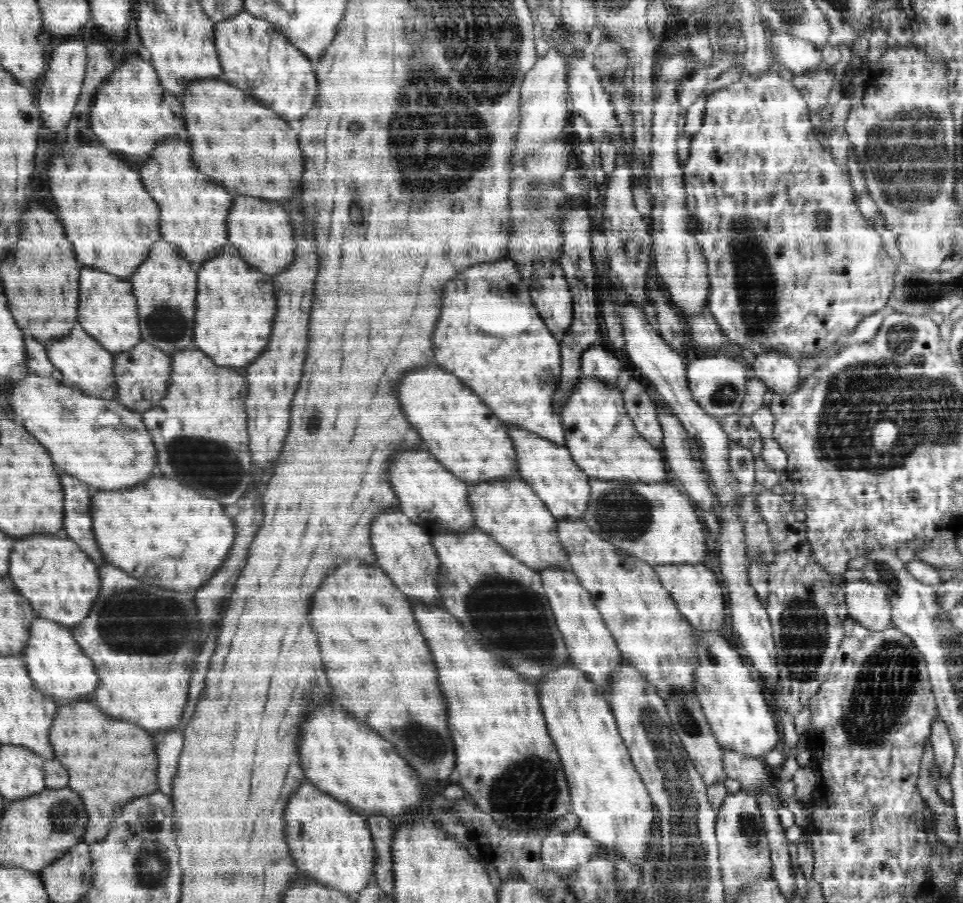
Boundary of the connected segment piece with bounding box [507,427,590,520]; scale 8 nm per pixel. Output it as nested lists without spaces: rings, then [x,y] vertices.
[[[508,427],[516,448],[520,478],[543,500],[546,508],[558,519],[582,519],[590,499],[590,477],[575,463],[565,446],[558,446],[524,429]]]

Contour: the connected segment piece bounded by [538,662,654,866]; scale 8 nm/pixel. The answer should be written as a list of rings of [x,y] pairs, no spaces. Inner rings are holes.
[[[572,662],[564,663],[564,668],[558,668],[556,672],[550,672],[544,676],[544,680],[542,680],[542,684],[538,688],[539,691],[539,700],[540,707],[544,712],[544,719],[547,722],[547,729],[550,734],[552,734],[551,739],[555,744],[556,750],[559,752],[559,757],[561,760],[561,764],[563,765],[563,771],[566,778],[568,778],[568,789],[572,811],[576,816],[578,816],[579,825],[582,830],[586,831],[586,834],[590,836],[590,838],[594,839],[596,843],[602,844],[602,846],[614,846],[616,850],[620,850],[622,854],[624,854],[624,862],[632,863],[632,864],[642,864],[642,862],[648,862],[650,860],[650,856],[648,856],[648,850],[650,850],[650,832],[652,832],[652,824],[654,824],[654,803],[649,795],[649,792],[644,785],[642,779],[640,779],[639,772],[636,772],[635,766],[631,761],[631,756],[629,755],[627,746],[624,744],[622,737],[619,733],[619,728],[616,724],[616,718],[612,715],[612,710],[609,708],[609,703],[607,702],[606,695],[600,693],[596,684],[592,683],[592,680],[589,679],[588,676],[578,668],[575,668]]]

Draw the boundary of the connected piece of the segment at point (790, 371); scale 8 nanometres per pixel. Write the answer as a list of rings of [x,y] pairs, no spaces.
[[[777,353],[756,355],[752,375],[760,379],[775,393],[792,394],[801,385],[803,378],[799,367],[792,357]]]

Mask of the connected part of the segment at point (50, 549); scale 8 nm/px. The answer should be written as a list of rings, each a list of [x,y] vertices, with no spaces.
[[[26,536],[16,540],[8,574],[15,589],[26,596],[36,608],[36,616],[64,625],[78,626],[87,618],[102,588],[98,568],[90,557],[70,538],[56,536]]]

